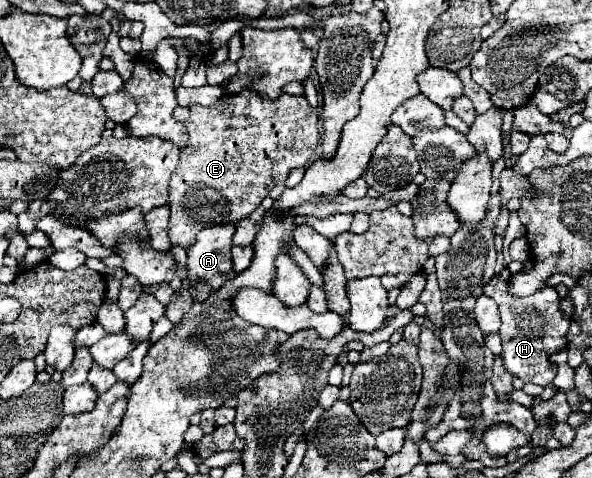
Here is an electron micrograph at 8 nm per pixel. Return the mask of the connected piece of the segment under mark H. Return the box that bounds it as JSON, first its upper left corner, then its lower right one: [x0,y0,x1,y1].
[484,275,570,387]

